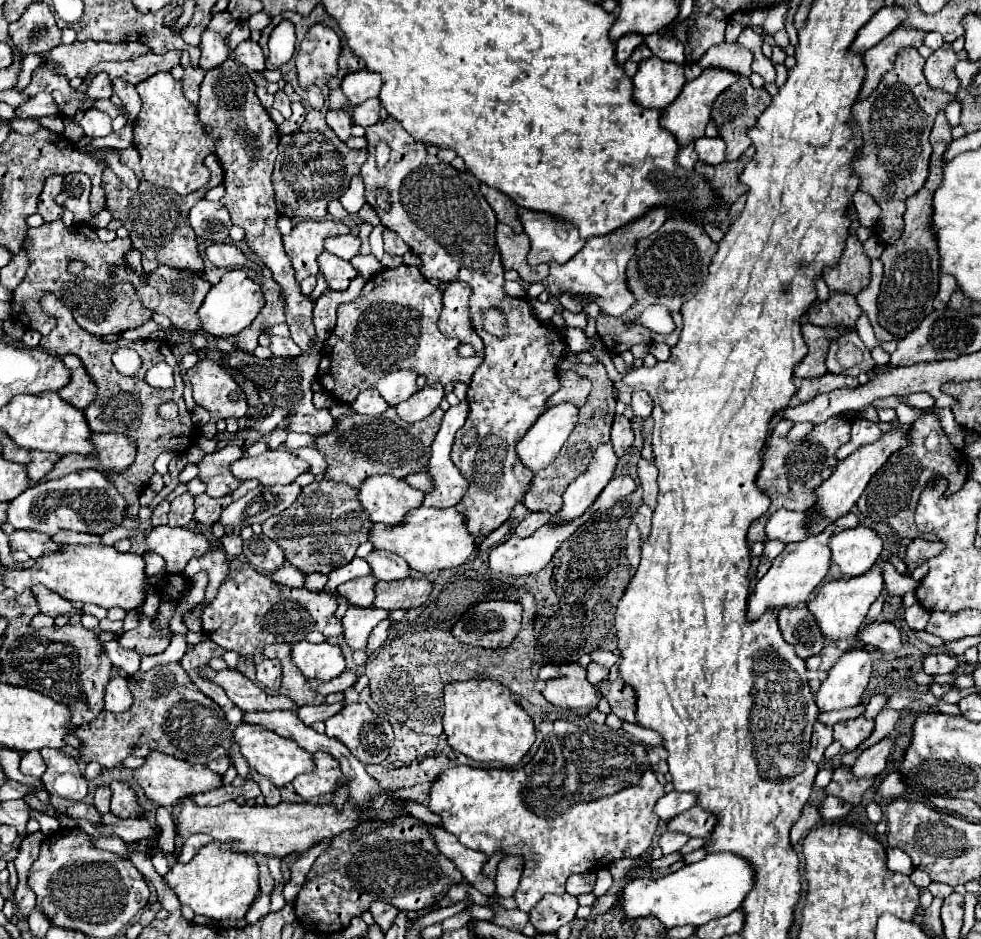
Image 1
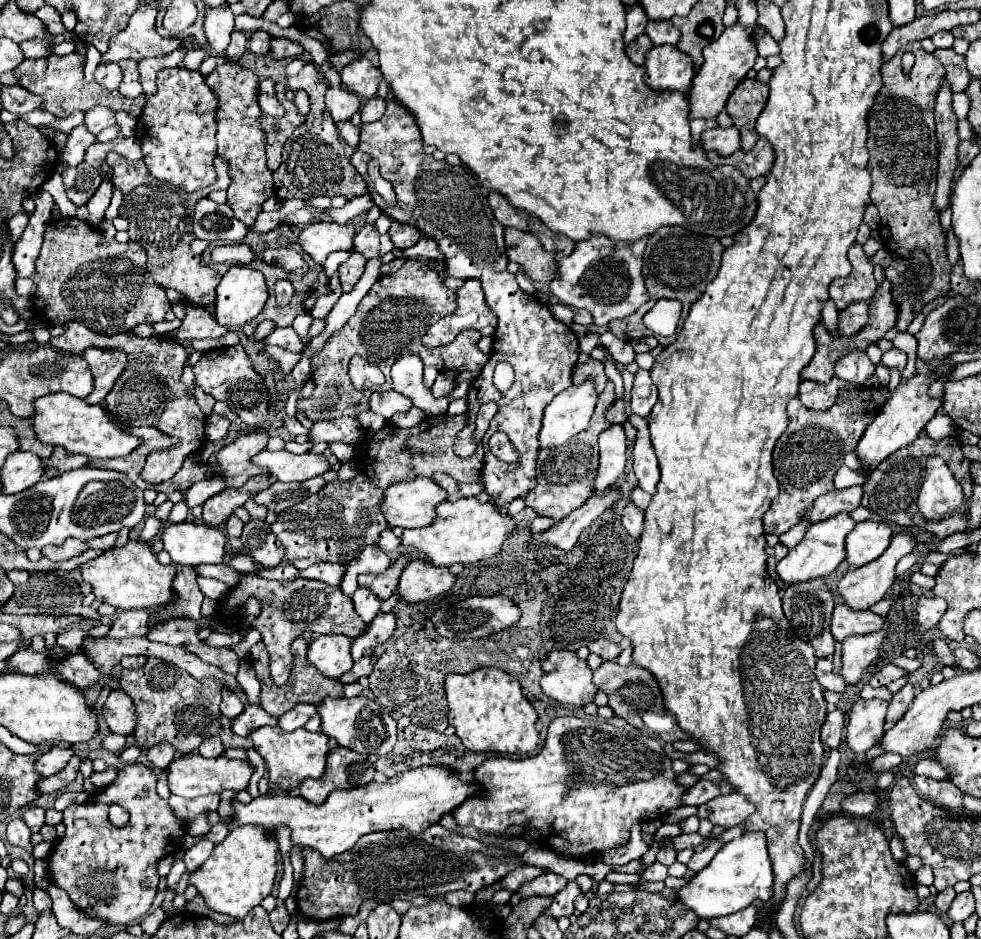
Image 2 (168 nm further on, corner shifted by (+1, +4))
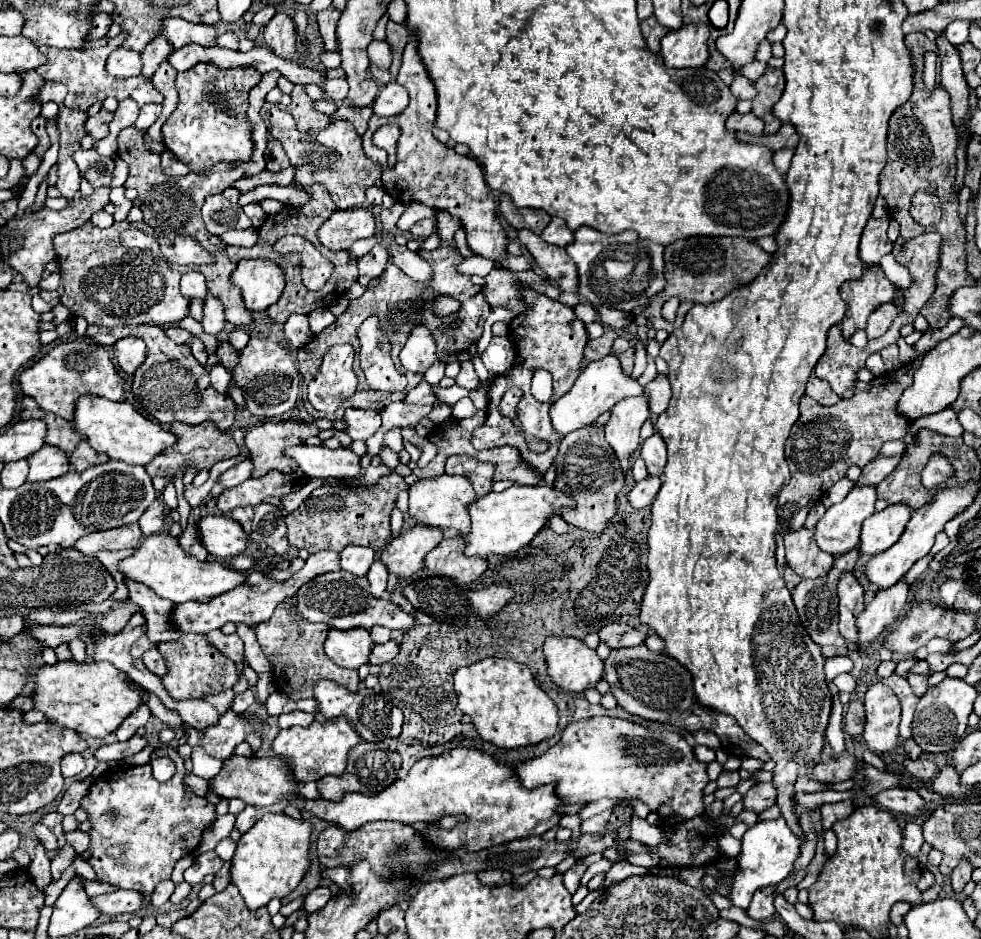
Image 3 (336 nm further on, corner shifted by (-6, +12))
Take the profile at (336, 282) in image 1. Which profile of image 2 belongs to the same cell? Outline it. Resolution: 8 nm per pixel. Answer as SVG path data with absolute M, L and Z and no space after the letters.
M352 250L350 252L350 258L340 266L340 282L342 282L342 288L344 292L350 292L354 288L354 284L360 280L362 272L364 272L364 266L366 266L366 258L360 256L360 252Z

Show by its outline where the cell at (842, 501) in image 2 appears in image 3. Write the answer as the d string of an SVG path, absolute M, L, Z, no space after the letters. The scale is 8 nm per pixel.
M877 456L873 462L869 462L865 468L863 468L863 472L861 472L861 476L859 476L859 480L855 482L857 486L877 486L893 468L895 468L895 464L899 464L899 460L901 460L901 456L897 456L897 458L883 458L883 456Z

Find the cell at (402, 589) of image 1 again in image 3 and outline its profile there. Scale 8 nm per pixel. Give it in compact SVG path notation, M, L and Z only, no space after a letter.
M451 538L443 540L437 548L433 548L425 556L425 570L435 576L445 576L451 580L459 580L461 584L469 584L477 580L487 568L483 558L467 558L463 556L463 540Z

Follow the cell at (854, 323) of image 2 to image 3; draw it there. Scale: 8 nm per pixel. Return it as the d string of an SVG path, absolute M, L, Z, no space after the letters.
M887 302L887 304L881 304L879 308L875 308L867 320L867 326L865 326L865 332L867 332L867 338L877 338L881 336L889 324L893 322L893 318L897 316L897 308Z

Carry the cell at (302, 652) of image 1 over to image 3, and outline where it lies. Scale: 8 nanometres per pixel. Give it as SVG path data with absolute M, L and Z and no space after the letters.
M331 628L325 640L325 654L337 666L351 670L357 670L361 664L369 662L371 648L373 642L365 628L351 628L351 630Z

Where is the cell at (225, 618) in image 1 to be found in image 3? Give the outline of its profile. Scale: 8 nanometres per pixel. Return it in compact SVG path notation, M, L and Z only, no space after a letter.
M327 572L317 576L315 580L303 584L297 594L297 610L305 620L311 622L325 622L331 628L349 630L349 628L373 628L373 626L385 626L389 630L407 630L413 626L413 616L403 612L397 604L389 600L377 600L369 596L369 584L365 578L351 576L349 572Z

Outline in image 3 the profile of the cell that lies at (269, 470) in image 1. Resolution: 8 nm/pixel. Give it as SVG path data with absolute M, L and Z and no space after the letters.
M291 446L285 448L299 470L309 478L353 478L359 474L359 456L347 448L329 450L323 446Z

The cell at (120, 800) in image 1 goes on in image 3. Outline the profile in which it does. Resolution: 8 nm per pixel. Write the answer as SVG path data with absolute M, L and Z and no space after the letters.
M157 748L151 752L151 758L171 758L175 764L175 774L169 782L157 782L151 774L151 764L143 764L143 766L131 766L131 768L111 768L107 772L111 774L103 774L99 776L89 794L81 800L81 808L89 814L89 822L91 822L91 830L87 832L91 836L91 844L87 848L87 852L91 854L89 864L93 866L97 880L99 882L107 882L115 888L123 888L123 890L137 890L143 896L151 896L155 886L161 880L167 880L171 876L173 864L189 854L193 848L199 846L201 834L203 830L207 830L213 822L215 822L215 806L211 802L207 802L205 798L197 796L197 794L189 794L183 790L183 760L177 754L177 750L173 748Z

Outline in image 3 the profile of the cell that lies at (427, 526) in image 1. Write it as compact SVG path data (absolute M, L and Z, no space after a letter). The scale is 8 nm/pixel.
M541 484L541 486L517 486L495 494L489 492L485 496L479 496L475 502L469 504L469 516L471 516L471 532L461 534L465 542L465 556L479 556L487 558L493 554L511 554L519 550L521 546L529 544L533 536L547 524L547 520L559 512L563 506L575 506L575 502L565 496L563 492L557 492L553 486Z

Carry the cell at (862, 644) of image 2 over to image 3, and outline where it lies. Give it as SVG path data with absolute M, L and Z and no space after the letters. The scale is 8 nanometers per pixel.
M899 580L899 584L893 584L891 588L877 590L875 600L865 606L857 620L857 648L865 648L873 644L885 630L889 630L901 616L901 610L907 602L907 590L909 586Z

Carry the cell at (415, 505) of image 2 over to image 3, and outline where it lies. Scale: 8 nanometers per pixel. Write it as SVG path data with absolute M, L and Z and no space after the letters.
M441 474L427 480L417 480L415 484L409 486L409 514L425 526L455 528L457 532L467 534L471 528L467 504L471 504L471 500L477 500L477 494L473 492L471 484L467 484L467 478L463 476Z

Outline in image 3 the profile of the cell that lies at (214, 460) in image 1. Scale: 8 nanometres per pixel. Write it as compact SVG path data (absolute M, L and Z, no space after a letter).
M271 420L251 428L245 434L245 446L249 448L253 462L253 478L265 476L269 470L293 474L293 462L283 456L283 448L297 446L309 436L317 436L315 424L297 424L293 420Z

